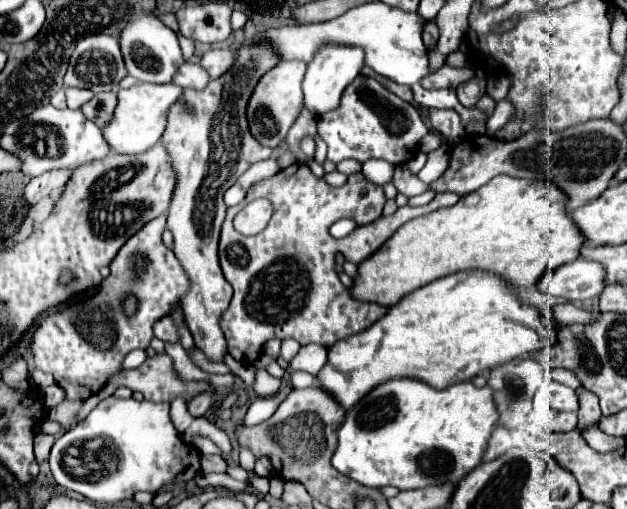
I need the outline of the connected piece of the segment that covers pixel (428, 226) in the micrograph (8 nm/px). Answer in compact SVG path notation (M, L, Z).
M497 175L479 191L461 197L453 207L437 209L421 219L413 219L411 223L403 225L377 253L373 253L359 265L359 277L351 287L351 295L361 301L373 301L385 307L393 307L399 303L399 299L413 293L415 289L429 285L439 277L465 269L489 269L503 275L515 287L529 287L533 283L539 283L545 271L579 259L579 251L585 243L587 239L581 235L581 229L573 223L565 207L565 191L541 181Z

